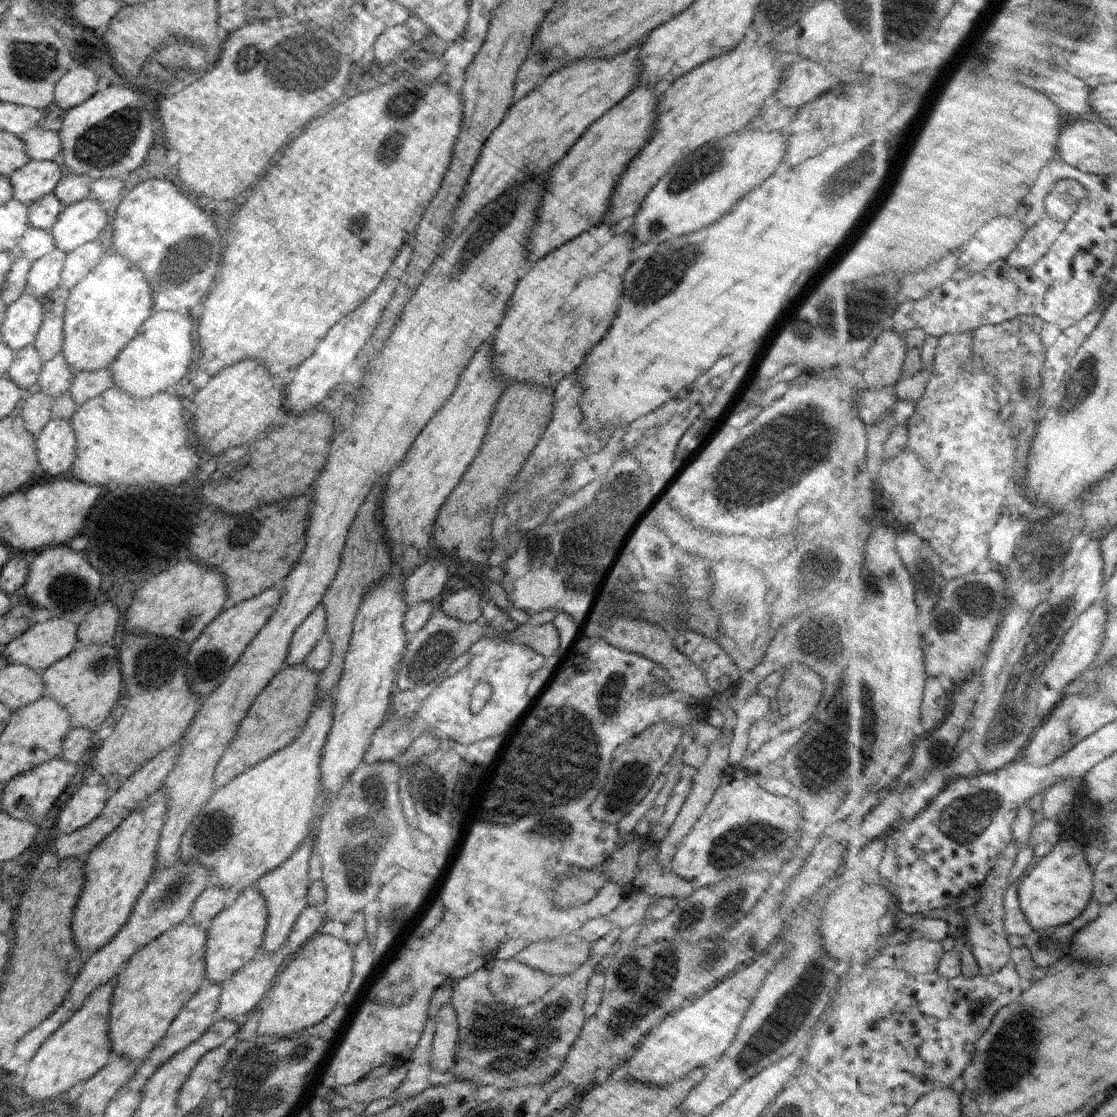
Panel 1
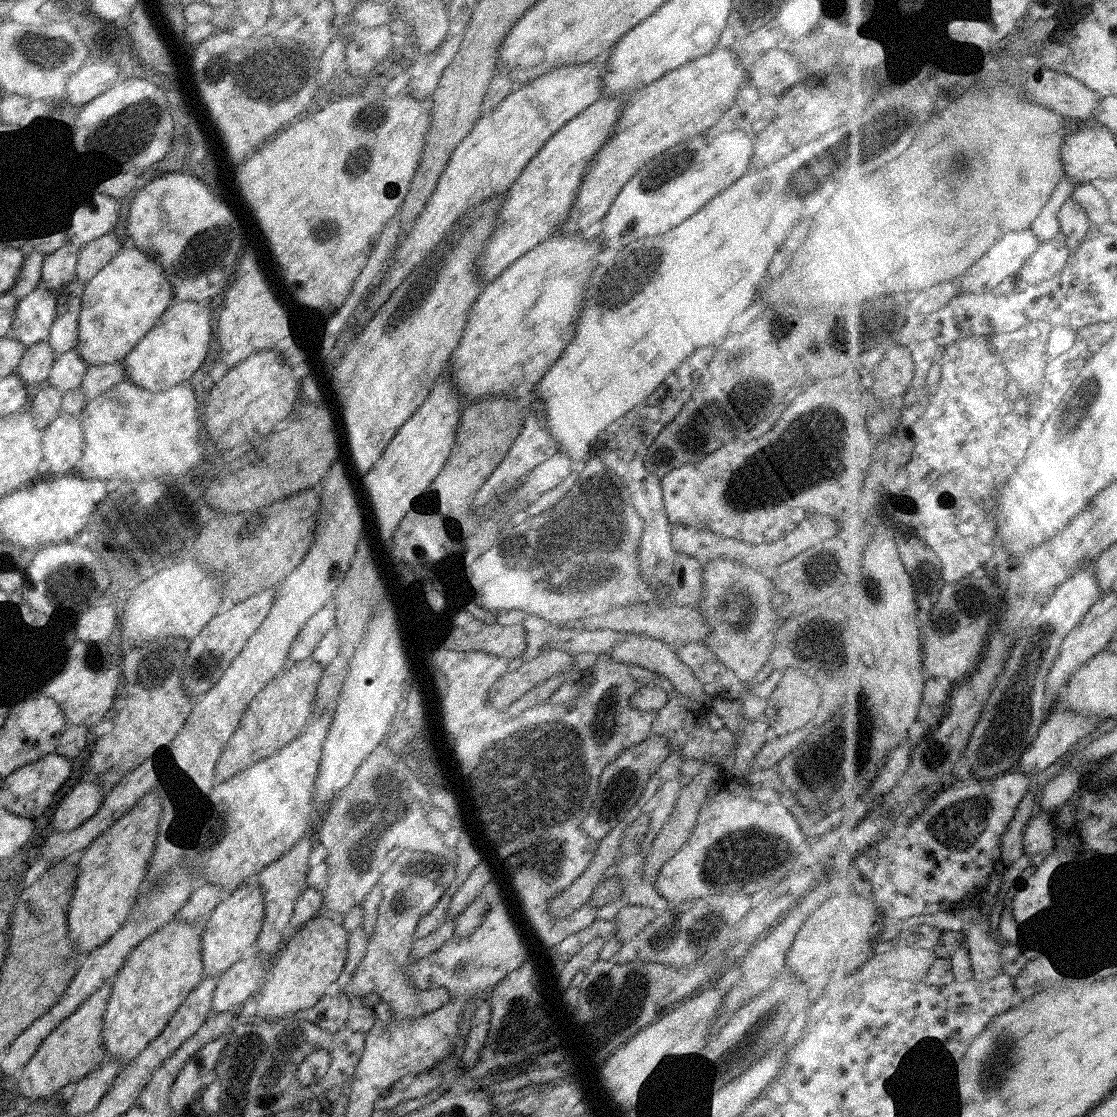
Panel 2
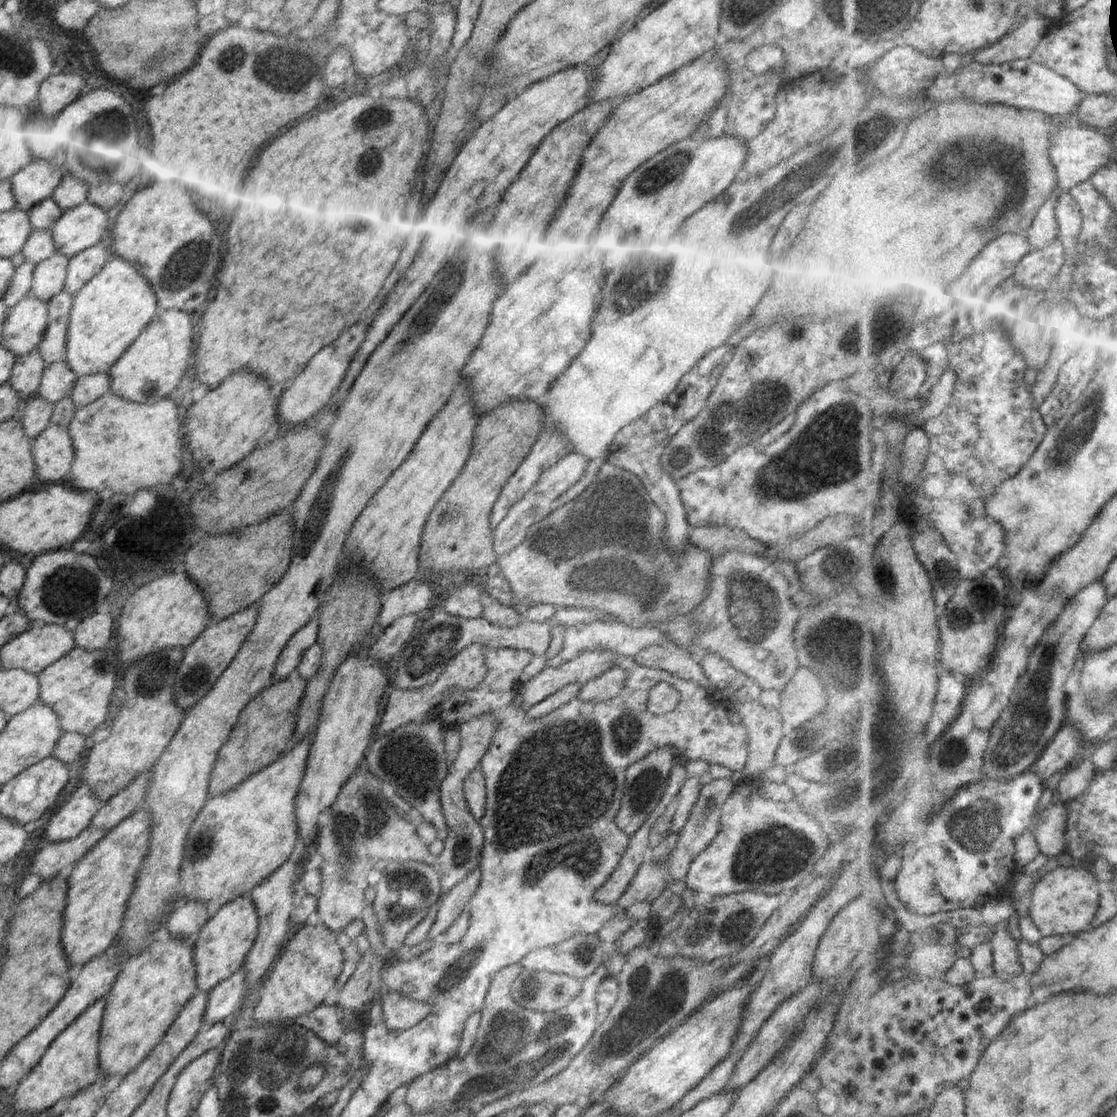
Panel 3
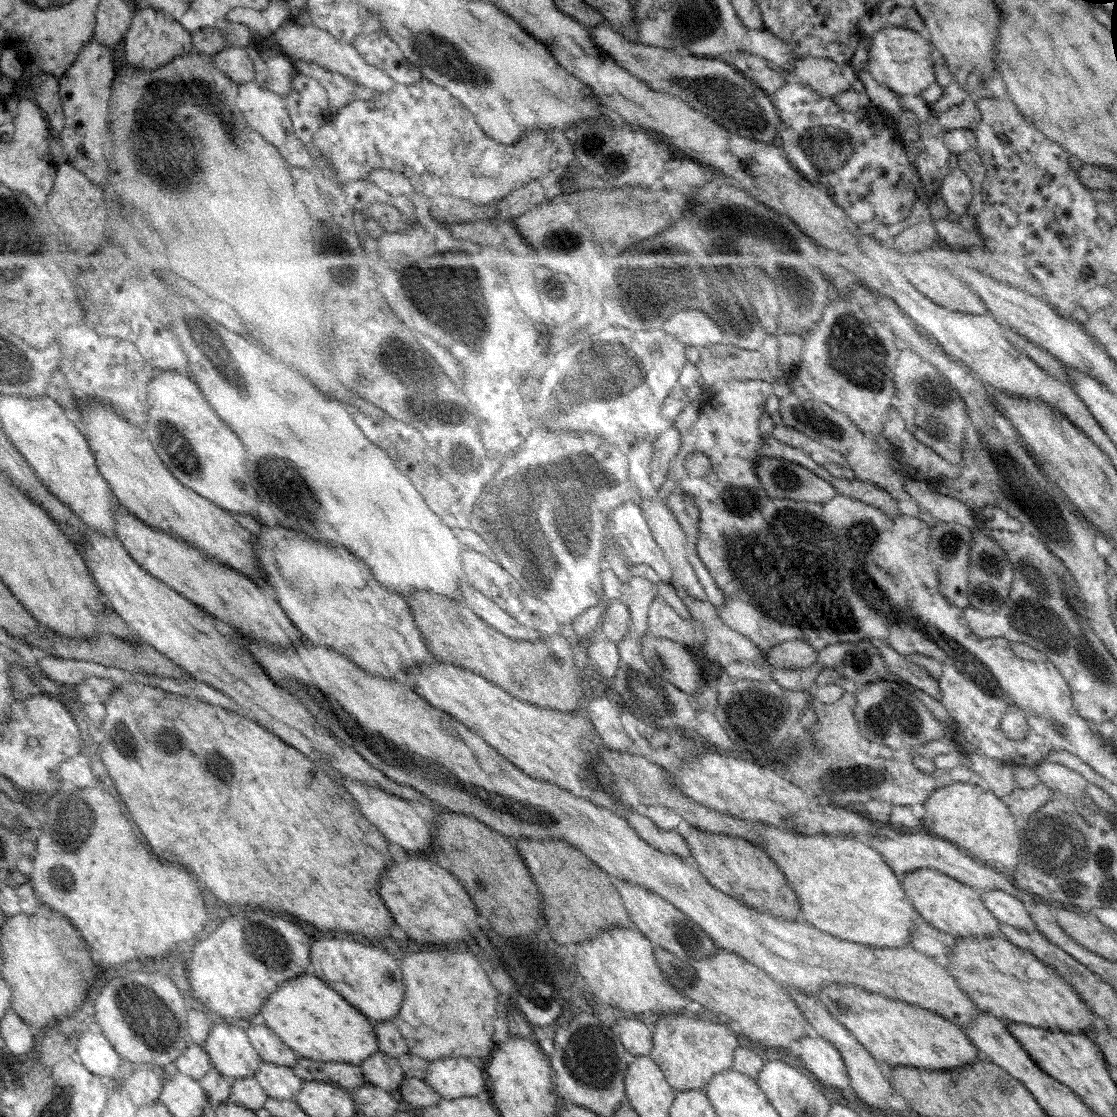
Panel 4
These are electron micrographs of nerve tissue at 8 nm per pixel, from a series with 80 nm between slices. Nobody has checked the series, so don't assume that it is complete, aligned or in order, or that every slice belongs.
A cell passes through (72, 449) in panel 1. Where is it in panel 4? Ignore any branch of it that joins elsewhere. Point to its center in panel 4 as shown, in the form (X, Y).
(454, 1078)

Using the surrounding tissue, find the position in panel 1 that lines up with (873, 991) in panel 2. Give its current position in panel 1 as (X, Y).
(886, 983)

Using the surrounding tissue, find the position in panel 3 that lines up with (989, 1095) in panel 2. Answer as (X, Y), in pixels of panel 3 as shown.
(1009, 1092)

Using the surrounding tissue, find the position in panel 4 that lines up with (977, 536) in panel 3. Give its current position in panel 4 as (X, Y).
(533, 148)

